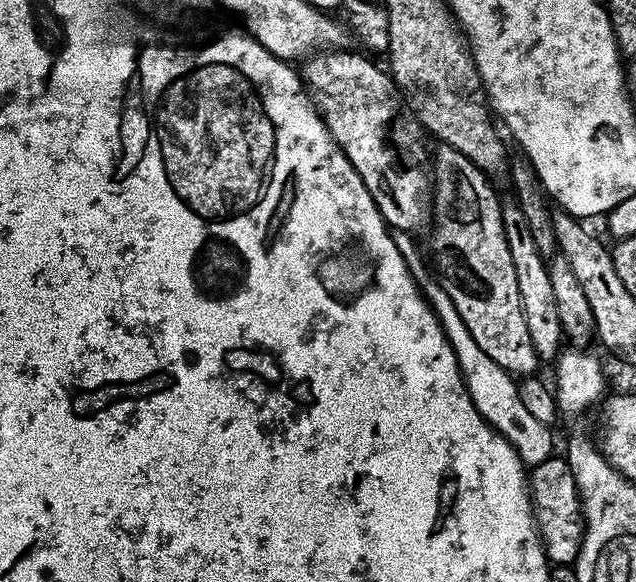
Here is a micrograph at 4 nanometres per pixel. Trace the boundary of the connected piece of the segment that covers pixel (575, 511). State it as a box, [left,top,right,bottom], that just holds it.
[528,454,584,566]

